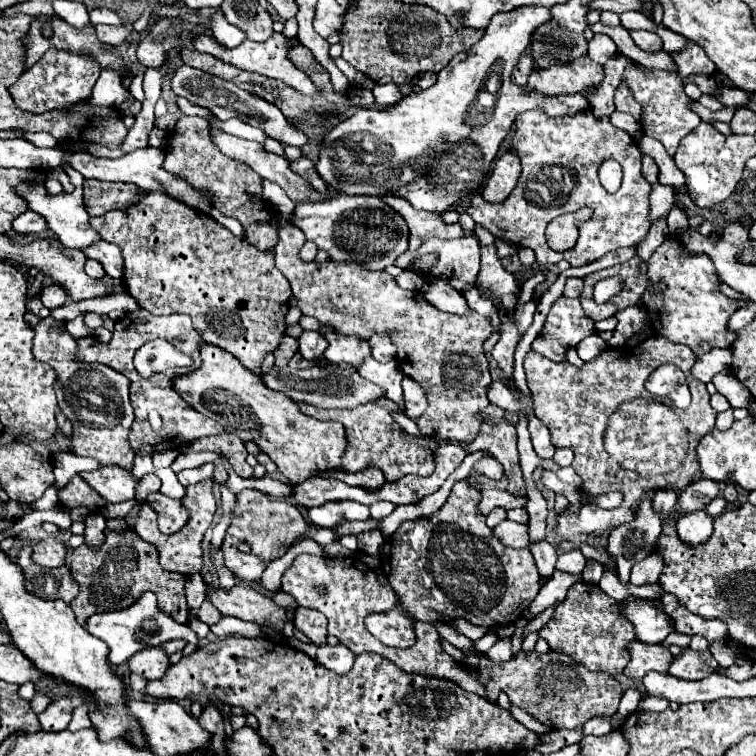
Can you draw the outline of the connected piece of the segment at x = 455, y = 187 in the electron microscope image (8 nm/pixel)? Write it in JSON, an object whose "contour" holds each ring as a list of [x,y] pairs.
{"contour":[[[520,7],[508,13],[498,13],[492,17],[486,27],[484,37],[474,43],[468,51],[458,53],[438,75],[438,81],[418,93],[410,93],[402,97],[394,107],[386,111],[374,109],[358,109],[348,119],[340,121],[320,143],[320,157],[316,163],[318,175],[338,189],[344,195],[398,195],[408,199],[416,209],[444,213],[460,199],[480,189],[484,179],[490,173],[490,165],[498,153],[502,139],[510,133],[514,119],[518,113],[528,109],[540,109],[548,117],[564,117],[576,115],[584,109],[590,109],[590,103],[584,95],[544,95],[536,91],[528,91],[526,87],[518,87],[512,83],[510,75],[518,57],[530,45],[530,37],[536,27],[544,25],[552,19],[550,9],[544,7]]]}

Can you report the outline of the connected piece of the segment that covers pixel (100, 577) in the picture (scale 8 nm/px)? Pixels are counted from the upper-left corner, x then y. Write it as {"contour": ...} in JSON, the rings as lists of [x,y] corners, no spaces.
{"contour":[[[106,529],[106,541],[100,549],[90,549],[88,545],[80,545],[78,549],[74,549],[70,557],[70,573],[80,585],[78,597],[70,603],[80,625],[86,625],[86,619],[94,613],[128,607],[134,601],[134,597],[140,597],[144,591],[152,591],[156,593],[156,597],[180,597],[180,623],[188,621],[184,575],[160,569],[156,547],[148,545],[142,537],[136,537],[136,531],[132,529]]]}

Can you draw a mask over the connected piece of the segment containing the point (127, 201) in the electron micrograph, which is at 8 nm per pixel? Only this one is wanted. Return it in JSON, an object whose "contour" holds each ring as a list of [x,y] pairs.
{"contour":[[[85,179],[83,189],[84,205],[92,217],[102,215],[112,209],[126,209],[140,199],[136,195],[138,187],[130,183]]]}

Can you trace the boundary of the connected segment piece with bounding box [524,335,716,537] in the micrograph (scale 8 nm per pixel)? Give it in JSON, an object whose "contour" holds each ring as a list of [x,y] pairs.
{"contour":[[[652,335],[652,337],[648,337],[646,341],[642,341],[636,349],[630,349],[630,347],[622,347],[622,349],[606,349],[604,353],[600,353],[594,361],[588,361],[588,363],[584,363],[584,367],[582,369],[574,369],[574,367],[570,367],[570,363],[568,361],[564,361],[564,363],[554,363],[554,361],[550,361],[550,359],[546,359],[546,357],[542,357],[540,353],[536,353],[536,351],[530,351],[528,355],[526,355],[526,361],[524,361],[524,369],[526,369],[526,379],[528,379],[528,389],[532,391],[532,397],[534,397],[534,407],[536,407],[536,417],[550,429],[550,435],[552,435],[552,445],[554,447],[568,447],[568,449],[572,449],[574,451],[574,461],[572,461],[572,467],[574,467],[574,471],[582,477],[582,481],[584,481],[584,491],[590,495],[590,497],[596,497],[596,495],[602,495],[602,493],[608,493],[608,491],[622,491],[624,493],[624,503],[618,507],[618,509],[612,509],[612,511],[602,511],[602,509],[598,509],[598,507],[594,507],[594,505],[582,505],[580,507],[580,513],[578,515],[561,515],[560,523],[558,523],[558,527],[556,527],[556,533],[558,535],[564,535],[564,537],[568,537],[568,535],[580,535],[580,533],[608,533],[610,529],[614,529],[614,527],[618,527],[620,523],[628,523],[632,517],[634,517],[634,507],[636,507],[636,503],[644,498],[645,493],[649,490],[658,489],[660,487],[660,481],[653,481],[653,476],[663,476],[663,475],[636,475],[636,473],[632,473],[632,471],[624,471],[624,469],[620,469],[620,467],[616,467],[616,471],[612,471],[612,457],[608,455],[608,451],[604,449],[604,443],[602,443],[602,439],[604,439],[604,433],[606,433],[606,425],[608,425],[608,417],[620,407],[620,403],[624,401],[624,397],[628,397],[628,399],[636,399],[638,397],[643,398],[653,398],[653,396],[644,389],[644,383],[646,383],[646,379],[648,379],[648,375],[656,369],[656,367],[660,367],[662,363],[666,363],[666,361],[680,361],[680,369],[686,373],[686,377],[688,377],[688,385],[690,385],[690,393],[692,393],[692,403],[690,403],[688,409],[678,410],[675,409],[676,415],[680,417],[680,421],[688,427],[688,453],[686,453],[686,459],[684,459],[684,463],[672,473],[672,475],[664,475],[664,483],[666,485],[672,485],[675,489],[685,489],[684,485],[688,486],[688,483],[692,483],[696,477],[698,477],[698,473],[700,473],[700,463],[698,463],[698,457],[696,454],[696,446],[698,445],[698,439],[708,431],[706,427],[712,427],[714,425],[714,421],[716,421],[716,411],[710,407],[710,395],[708,395],[708,391],[706,391],[706,385],[702,383],[702,381],[698,381],[698,379],[694,379],[692,377],[692,373],[690,373],[690,369],[692,369],[692,365],[694,365],[694,361],[696,361],[696,355],[688,349],[688,347],[684,347],[684,345],[676,345],[676,343],[672,343],[672,341],[668,341],[664,335]]]}

